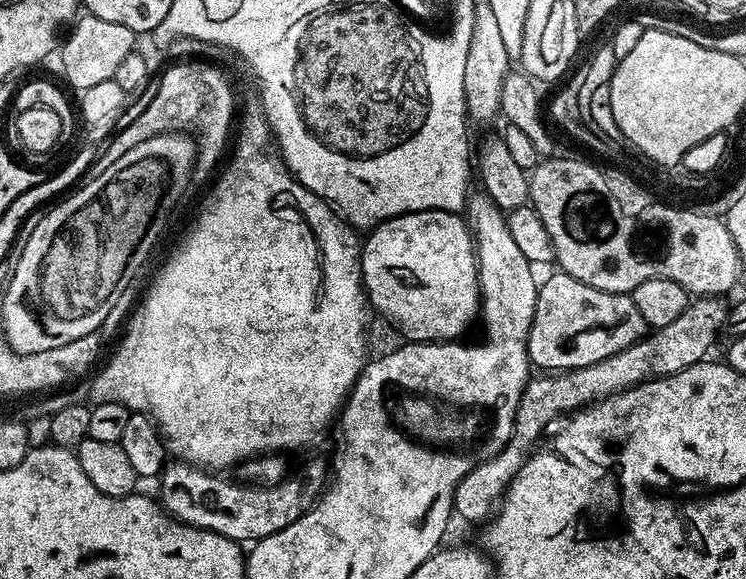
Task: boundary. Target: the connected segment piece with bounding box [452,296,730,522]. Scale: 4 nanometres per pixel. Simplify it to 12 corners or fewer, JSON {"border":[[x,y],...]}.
{"border":[[697,296],[670,326],[585,368],[533,375],[507,446],[458,482],[487,521],[559,416],[701,363],[729,301]]}

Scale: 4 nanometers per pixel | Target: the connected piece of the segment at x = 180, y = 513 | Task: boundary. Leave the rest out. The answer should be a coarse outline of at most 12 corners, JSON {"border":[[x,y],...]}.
{"border":[[169,463],[158,500],[183,524],[253,544],[296,522],[326,486],[231,484]]}

